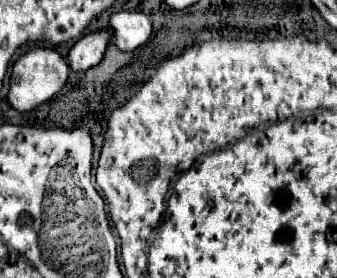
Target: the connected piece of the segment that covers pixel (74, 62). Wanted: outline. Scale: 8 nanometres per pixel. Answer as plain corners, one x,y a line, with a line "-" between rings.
107,31
83,35
69,51
69,69
79,73
79,71
87,71
87,69
95,67
103,59
107,41
109,41

